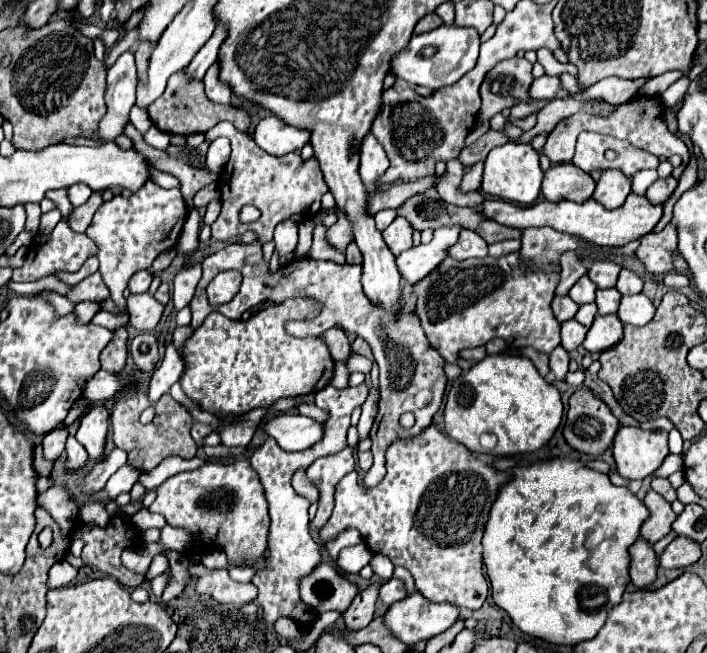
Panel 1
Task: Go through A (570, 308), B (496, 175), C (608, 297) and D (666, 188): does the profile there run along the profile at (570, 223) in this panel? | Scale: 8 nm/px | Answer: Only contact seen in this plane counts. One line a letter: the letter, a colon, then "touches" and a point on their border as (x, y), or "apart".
A: apart
B: touches (519, 204)
C: apart
D: touches (651, 201)

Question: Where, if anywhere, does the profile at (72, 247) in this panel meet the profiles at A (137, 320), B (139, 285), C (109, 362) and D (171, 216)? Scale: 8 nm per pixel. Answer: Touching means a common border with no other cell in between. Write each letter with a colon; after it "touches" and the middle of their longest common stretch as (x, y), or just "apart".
A: apart
B: apart
C: apart
D: touches (92, 242)

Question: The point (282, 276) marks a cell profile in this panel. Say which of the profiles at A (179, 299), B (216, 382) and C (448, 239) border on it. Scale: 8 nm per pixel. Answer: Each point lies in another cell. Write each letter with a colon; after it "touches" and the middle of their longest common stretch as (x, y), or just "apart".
A: touches (197, 284)
B: touches (300, 297)
C: touches (406, 280)

